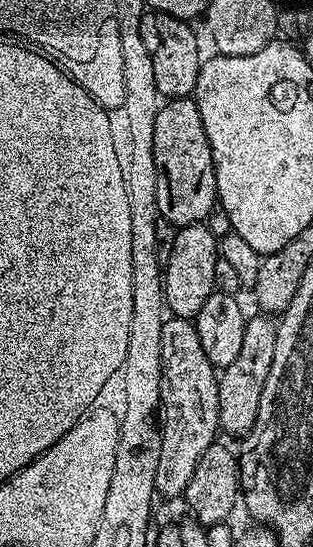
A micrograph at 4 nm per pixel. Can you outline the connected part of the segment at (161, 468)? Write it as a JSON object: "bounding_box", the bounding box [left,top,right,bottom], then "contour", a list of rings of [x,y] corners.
{"bounding_box":[154,317,219,499],"contour":[[[166,317],[161,335],[161,408],[159,411],[159,429],[161,431],[161,455],[155,468],[154,491],[165,498],[180,499],[187,484],[191,484],[191,475],[199,456],[209,446],[218,441],[219,427],[219,388],[218,371],[203,353],[203,344],[199,344],[199,332],[196,325],[187,318]]]}

